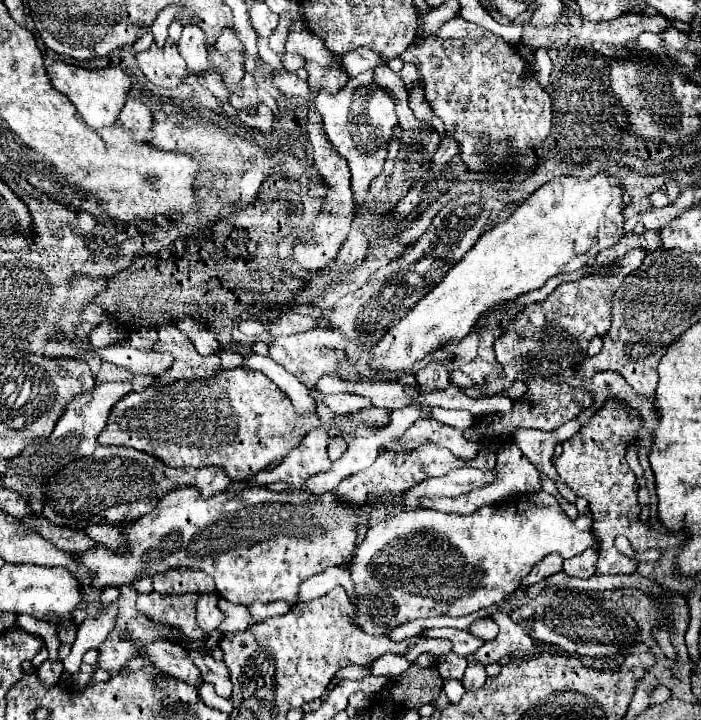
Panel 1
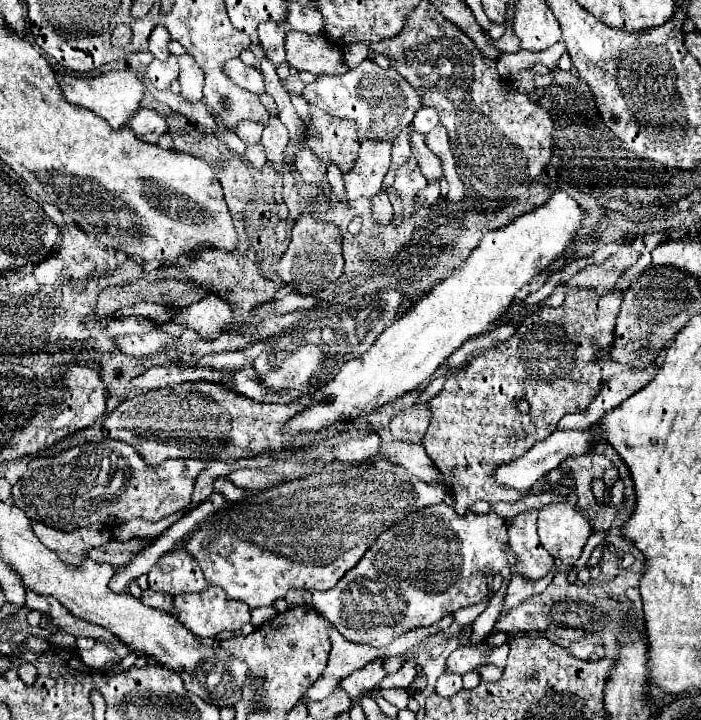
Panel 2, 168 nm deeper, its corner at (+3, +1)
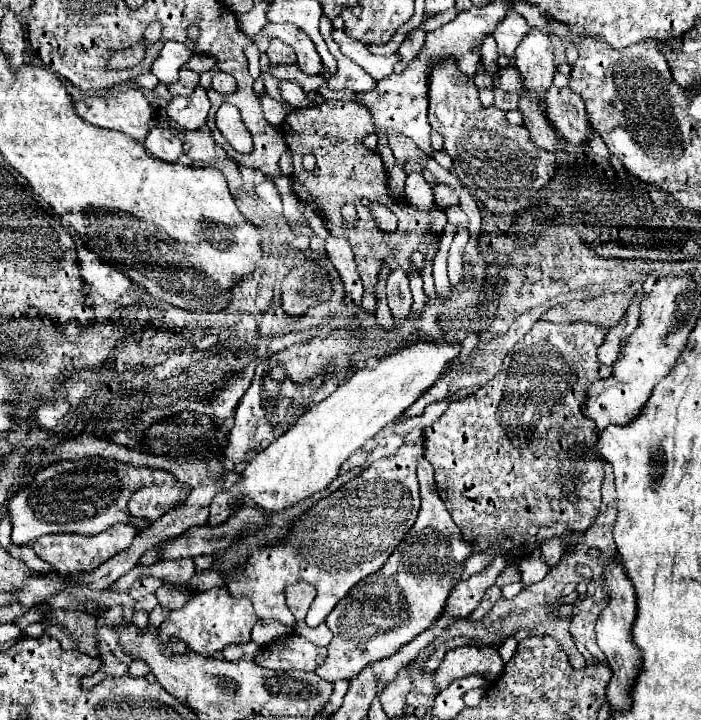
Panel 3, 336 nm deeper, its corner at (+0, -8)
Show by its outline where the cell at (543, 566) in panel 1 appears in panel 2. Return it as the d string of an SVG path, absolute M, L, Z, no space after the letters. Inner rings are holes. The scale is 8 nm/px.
M525 511L517 515L515 519L511 519L507 529L509 529L511 551L515 553L517 563L515 567L507 567L501 571L503 579L511 581L513 571L529 581L539 581L541 577L545 577L553 569L555 557L551 557L539 545L537 511Z

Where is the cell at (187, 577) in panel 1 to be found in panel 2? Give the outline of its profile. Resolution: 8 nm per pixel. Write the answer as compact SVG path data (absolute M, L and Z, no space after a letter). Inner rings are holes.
M175 549L159 557L159 561L149 571L149 589L181 595L181 593L201 593L209 587L203 571L195 559L185 549Z

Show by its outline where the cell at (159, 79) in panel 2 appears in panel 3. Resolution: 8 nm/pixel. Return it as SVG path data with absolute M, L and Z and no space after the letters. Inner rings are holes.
M182 68L180 70L180 80L170 84L168 90L170 90L172 96L188 96L198 86L198 82L200 82L200 74L192 72L188 68Z

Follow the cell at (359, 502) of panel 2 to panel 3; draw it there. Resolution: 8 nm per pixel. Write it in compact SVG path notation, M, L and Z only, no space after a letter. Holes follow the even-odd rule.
M404 444L394 458L374 462L364 474L322 498L296 522L286 544L260 548L250 556L242 572L228 576L228 592L248 596L258 618L276 618L292 626L294 618L284 606L284 588L294 582L308 582L318 590L318 596L305 621L312 628L322 624L356 582L384 566L416 522L420 510L416 466L422 454L422 444Z

